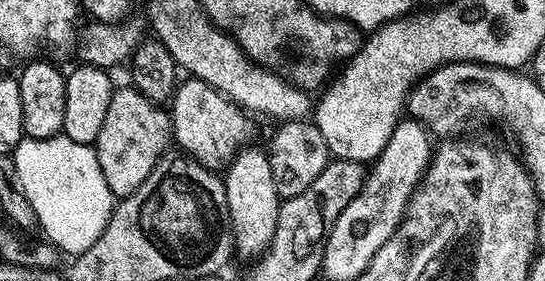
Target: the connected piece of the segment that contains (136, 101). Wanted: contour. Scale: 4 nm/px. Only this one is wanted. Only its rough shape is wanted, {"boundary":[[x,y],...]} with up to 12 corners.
{"boundary":[[113,92],[94,146],[113,198],[130,196],[174,141],[172,118]]}

